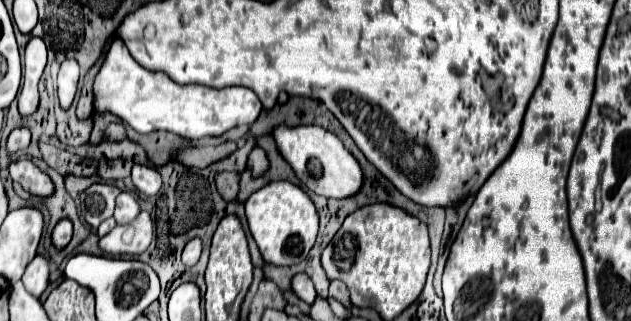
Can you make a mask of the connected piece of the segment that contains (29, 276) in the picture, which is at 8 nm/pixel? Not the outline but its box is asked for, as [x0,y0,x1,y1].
[23,256,49,298]

